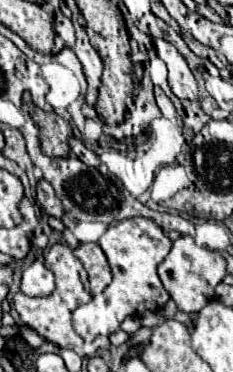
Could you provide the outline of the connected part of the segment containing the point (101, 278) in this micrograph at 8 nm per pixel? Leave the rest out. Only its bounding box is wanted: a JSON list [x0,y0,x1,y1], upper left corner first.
[75,243,111,293]

